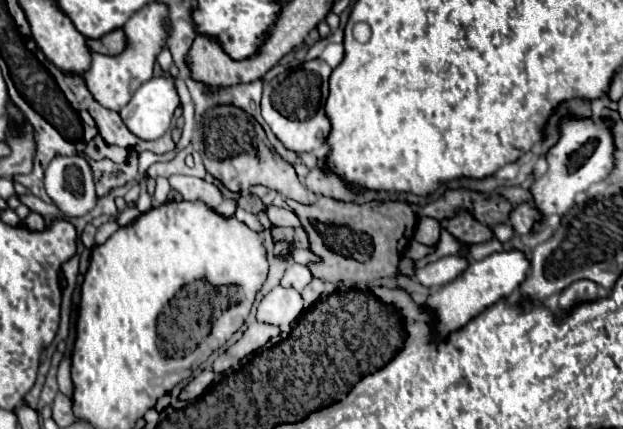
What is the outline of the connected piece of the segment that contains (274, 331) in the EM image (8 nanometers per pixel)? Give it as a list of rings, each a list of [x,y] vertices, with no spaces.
[[[253,323],[249,325],[249,329],[245,331],[245,335],[225,351],[225,355],[231,359],[231,361],[239,361],[255,351],[259,351],[261,347],[273,343],[275,339],[279,339],[281,335],[281,329],[277,325],[267,325],[267,323]]]

